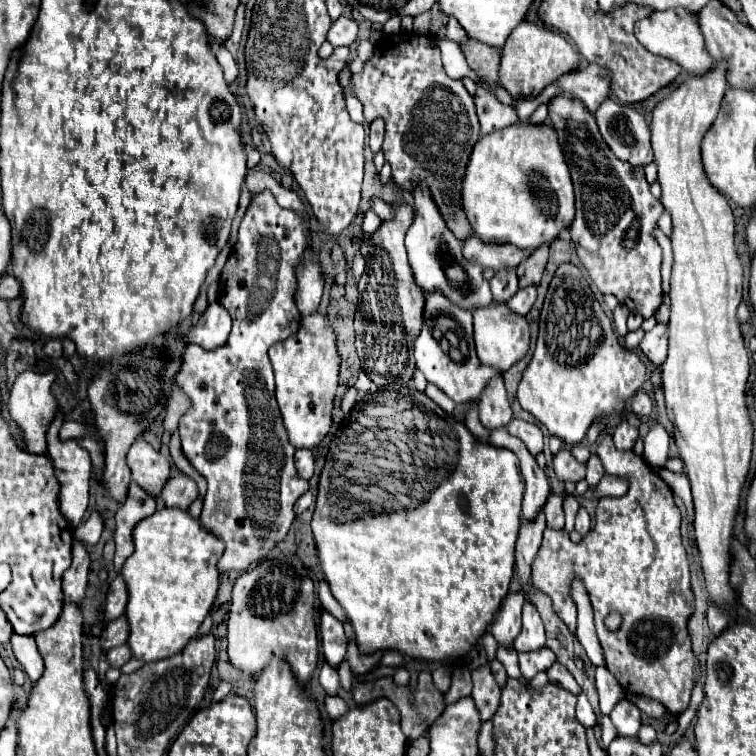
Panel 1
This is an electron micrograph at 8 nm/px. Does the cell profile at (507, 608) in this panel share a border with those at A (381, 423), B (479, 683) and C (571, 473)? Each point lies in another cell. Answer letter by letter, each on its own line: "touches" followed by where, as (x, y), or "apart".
A: touches (498, 608)
B: apart
C: apart

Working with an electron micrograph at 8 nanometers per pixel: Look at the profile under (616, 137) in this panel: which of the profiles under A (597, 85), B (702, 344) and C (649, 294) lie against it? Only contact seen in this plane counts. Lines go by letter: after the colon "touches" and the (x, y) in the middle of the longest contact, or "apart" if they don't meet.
A: touches (600, 103)
B: touches (650, 140)
C: touches (610, 147)

